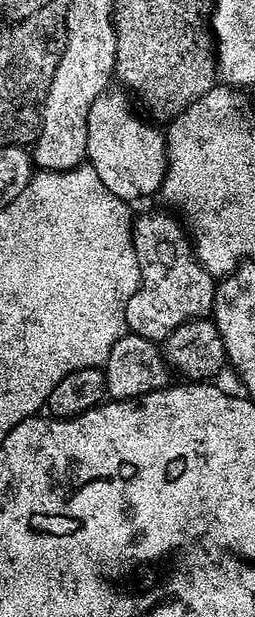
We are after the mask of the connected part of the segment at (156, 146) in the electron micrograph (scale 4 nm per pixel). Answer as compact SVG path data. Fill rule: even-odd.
M108 90L98 96L87 115L87 160L90 167L94 168L97 178L117 198L134 202L142 196L151 196L163 187L163 179L167 173L167 145L162 131L159 132L152 123L146 119L138 120L131 113L132 101L128 93L123 90Z

